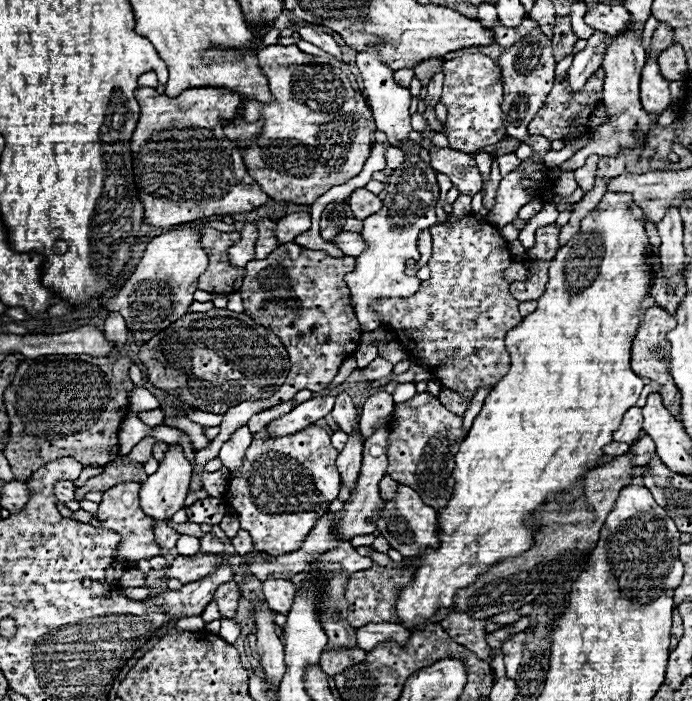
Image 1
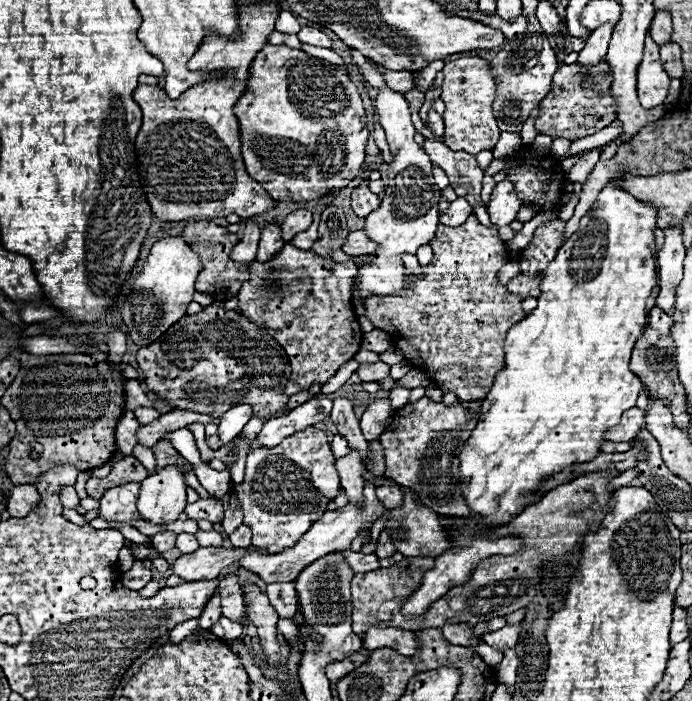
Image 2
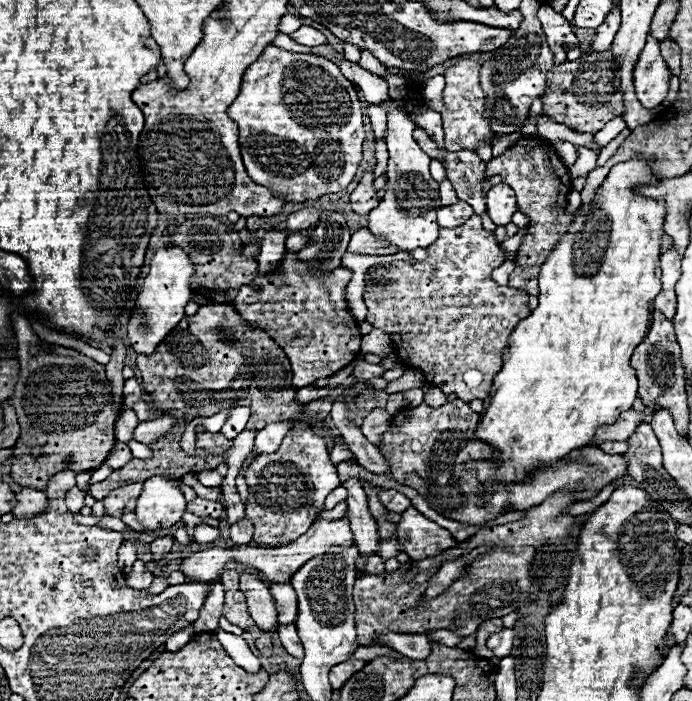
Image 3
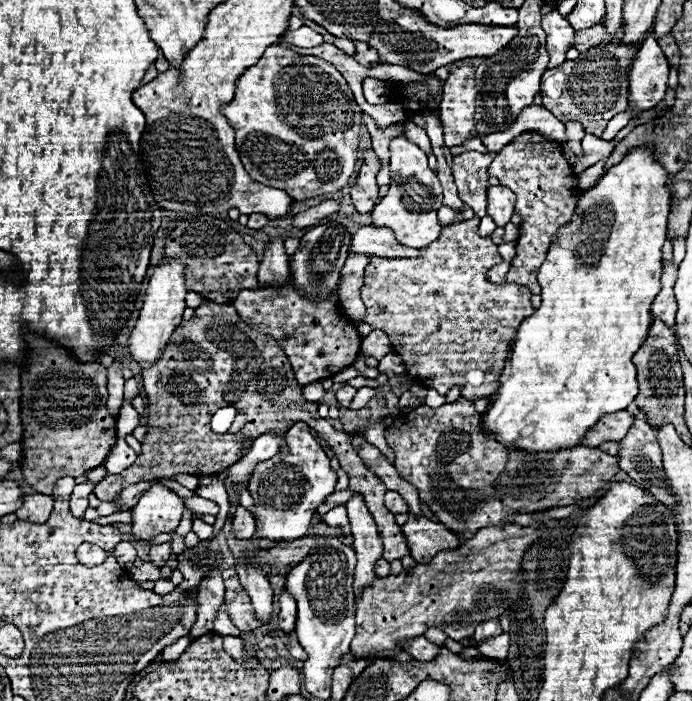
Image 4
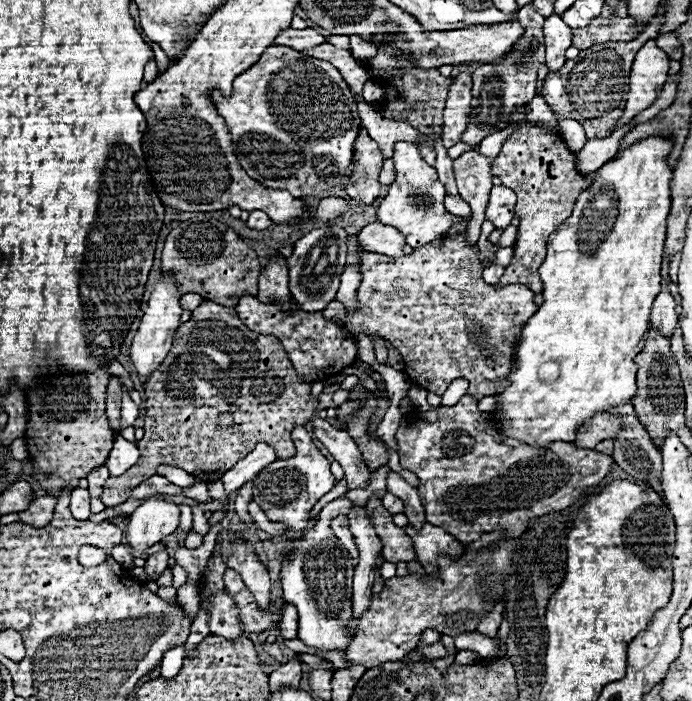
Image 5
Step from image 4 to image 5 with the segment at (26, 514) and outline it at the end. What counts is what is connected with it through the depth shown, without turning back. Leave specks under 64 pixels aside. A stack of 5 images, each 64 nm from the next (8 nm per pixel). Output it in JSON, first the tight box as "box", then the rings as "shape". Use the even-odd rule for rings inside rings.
{"box":[20,496,56,528],"shape":[[[38,496],[28,510],[20,512],[20,520],[24,524],[30,524],[34,528],[44,528],[50,524],[50,518],[54,514],[54,506],[56,506],[56,496]]]}

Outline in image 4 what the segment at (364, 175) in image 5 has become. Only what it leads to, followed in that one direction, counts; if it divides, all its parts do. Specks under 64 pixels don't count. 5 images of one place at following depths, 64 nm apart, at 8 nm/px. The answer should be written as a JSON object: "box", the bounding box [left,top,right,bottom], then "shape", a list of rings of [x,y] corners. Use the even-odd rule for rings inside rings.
{"box":[350,146,380,212],"shape":[[[372,146],[368,150],[360,152],[360,170],[356,176],[356,184],[350,188],[352,202],[360,206],[360,212],[372,212],[378,200],[378,184],[376,184],[376,174],[380,170],[380,160],[374,154]]]}

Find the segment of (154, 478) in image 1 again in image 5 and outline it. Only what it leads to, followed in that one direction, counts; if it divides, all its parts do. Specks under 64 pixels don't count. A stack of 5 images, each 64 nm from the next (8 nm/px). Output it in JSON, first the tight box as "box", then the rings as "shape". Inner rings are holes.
{"box":[126,494,178,552],"shape":[[[154,494],[130,514],[126,544],[136,552],[144,552],[162,542],[162,538],[174,534],[178,528],[178,518],[178,504],[168,502],[162,494]]]}

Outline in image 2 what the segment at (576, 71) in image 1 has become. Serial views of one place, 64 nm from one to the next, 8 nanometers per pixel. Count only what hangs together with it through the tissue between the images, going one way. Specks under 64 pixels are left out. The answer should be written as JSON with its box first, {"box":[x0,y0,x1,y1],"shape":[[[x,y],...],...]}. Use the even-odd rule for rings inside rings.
{"box":[578,24,614,68],"shape":[[[602,24],[600,28],[592,30],[586,40],[586,46],[578,56],[578,64],[586,64],[586,68],[590,64],[598,64],[608,52],[608,42],[612,38],[612,32],[614,32],[614,24]]]}

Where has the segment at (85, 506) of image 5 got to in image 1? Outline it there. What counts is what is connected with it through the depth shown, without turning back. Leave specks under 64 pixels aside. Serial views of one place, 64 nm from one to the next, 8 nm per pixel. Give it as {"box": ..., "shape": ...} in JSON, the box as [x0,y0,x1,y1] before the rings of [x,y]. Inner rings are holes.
{"box":[54,482,74,504],"shape":[[[60,482],[56,488],[54,488],[54,494],[56,494],[56,498],[62,502],[62,504],[66,504],[66,502],[70,502],[70,500],[74,500],[74,484],[72,482]]]}

